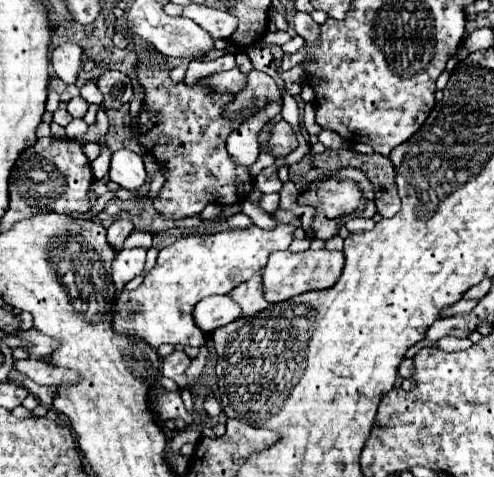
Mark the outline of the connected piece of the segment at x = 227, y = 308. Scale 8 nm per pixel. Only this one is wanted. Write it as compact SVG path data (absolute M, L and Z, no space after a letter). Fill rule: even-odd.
M230 295L206 297L194 309L194 321L198 321L198 327L204 333L224 327L224 325L236 321L240 315L242 315L242 309L236 301L232 301Z

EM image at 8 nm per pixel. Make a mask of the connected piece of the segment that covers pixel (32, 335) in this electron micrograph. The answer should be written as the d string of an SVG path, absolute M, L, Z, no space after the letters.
M36 329L22 331L20 339L24 339L26 343L30 343L30 345L34 347L32 351L28 351L32 359L36 359L36 357L46 357L46 355L50 355L52 351L56 351L56 349L58 349L58 339L44 337L44 335L40 335Z

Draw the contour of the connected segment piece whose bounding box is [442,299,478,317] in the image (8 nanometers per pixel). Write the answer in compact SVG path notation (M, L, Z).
M460 299L454 307L450 307L442 317L448 317L448 315L456 315L456 313L468 313L472 311L474 307L478 305L478 301L468 301L468 299Z

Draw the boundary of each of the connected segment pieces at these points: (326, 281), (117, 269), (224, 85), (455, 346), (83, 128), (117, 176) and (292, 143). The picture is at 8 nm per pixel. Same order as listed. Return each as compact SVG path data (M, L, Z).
M308 249L302 253L292 253L292 251L276 251L270 255L268 265L262 269L264 277L264 295L266 301L270 303L280 303L286 301L294 295L306 293L306 291L320 291L320 289L330 289L336 285L340 279L344 267L344 253L342 251L330 251L330 249Z
M122 249L118 251L116 259L112 261L112 281L116 291L122 291L122 287L138 277L144 269L146 261L146 249Z
M238 67L230 69L230 71L222 71L210 77L210 85L214 91L232 91L232 93L240 93L246 87L246 73L242 73Z
M446 337L446 339L438 341L438 347L442 351L464 351L464 349L470 349L472 345L474 343L470 339L450 339L450 337Z
M74 119L74 121L66 127L66 137L68 137L68 139L78 139L78 137L86 135L86 131L88 131L86 121L84 121L84 119Z
M120 149L112 155L112 163L110 163L110 181L118 183L122 189L134 193L132 199L144 199L146 195L140 193L140 189L146 183L146 169L144 163L140 159L140 155L136 155L130 149Z
M286 121L276 123L272 127L272 137L270 137L268 145L270 145L270 151L274 157L286 157L288 153L292 153L298 147L294 129Z

